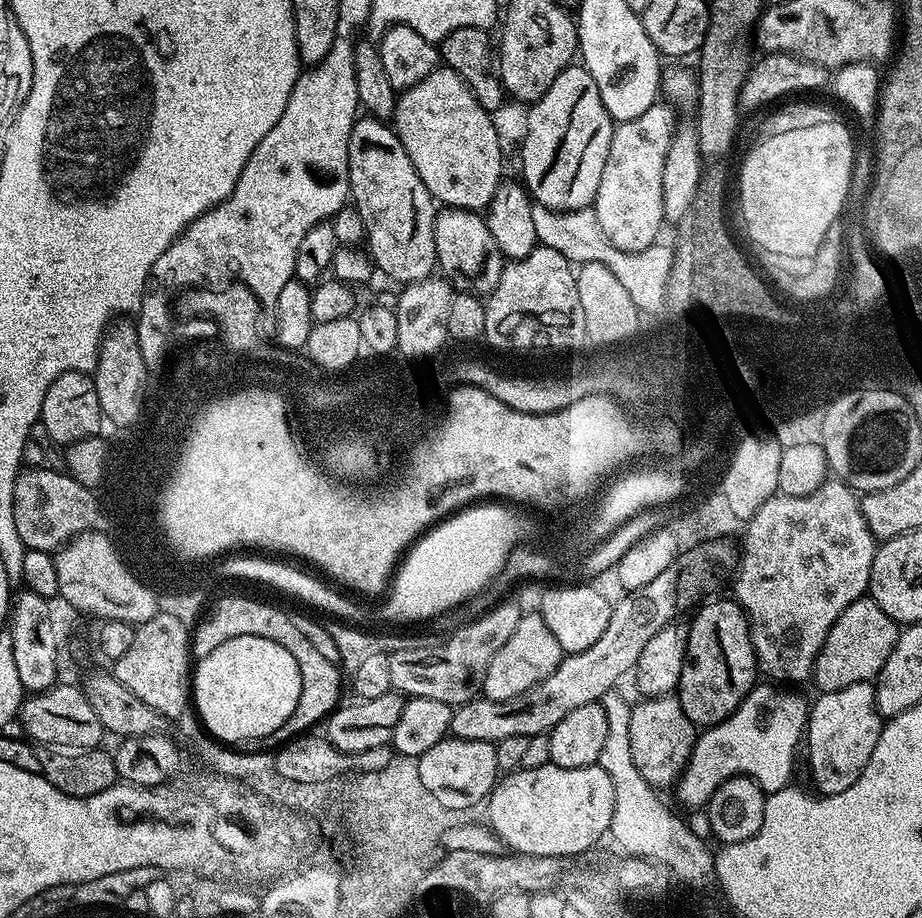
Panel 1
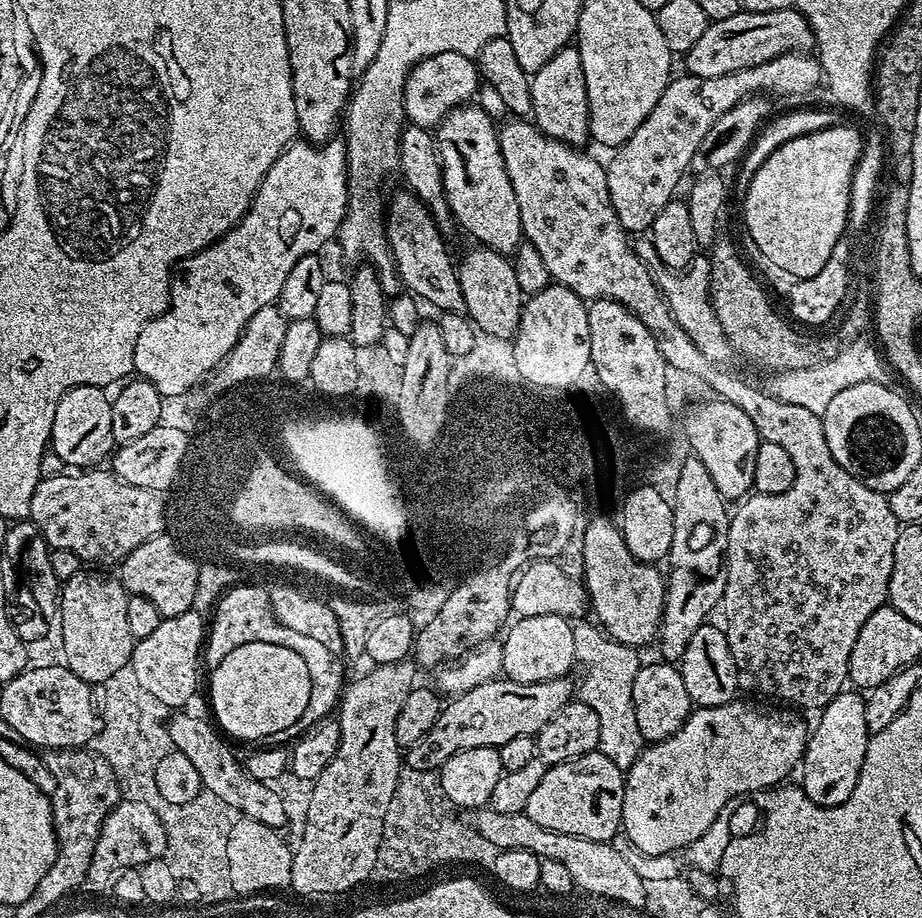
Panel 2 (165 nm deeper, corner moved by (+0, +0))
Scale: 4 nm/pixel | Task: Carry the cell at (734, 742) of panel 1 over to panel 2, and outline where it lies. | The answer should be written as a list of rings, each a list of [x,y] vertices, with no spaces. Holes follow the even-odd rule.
[[[740,703],[696,708],[673,736],[649,743],[632,768],[626,772],[622,832],[623,835],[628,835],[628,840],[637,853],[667,856],[676,854],[679,848],[680,851],[687,849],[733,801],[745,794],[756,794],[752,792],[760,792],[768,787],[771,789],[787,781],[784,779],[787,778],[788,771],[803,761],[810,735],[809,725],[804,725],[804,720],[800,717],[803,715],[792,710],[763,712],[760,708]]]

